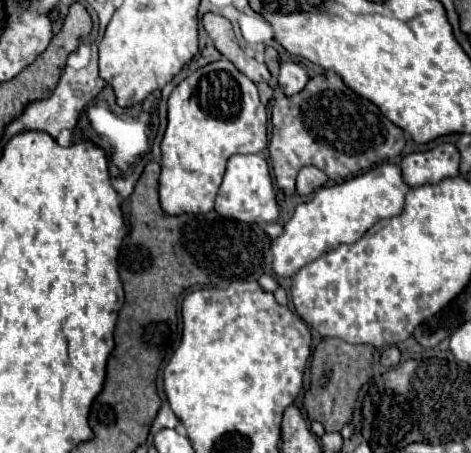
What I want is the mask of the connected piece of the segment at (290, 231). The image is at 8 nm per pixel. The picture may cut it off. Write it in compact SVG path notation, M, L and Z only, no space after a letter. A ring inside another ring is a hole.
M383 162L341 184L319 188L311 200L295 208L295 214L285 224L283 234L275 240L271 248L275 274L293 276L299 268L317 260L323 252L341 244L357 242L377 220L399 216L401 204L405 204L405 192L409 192L409 186L403 180L401 168L393 162Z

